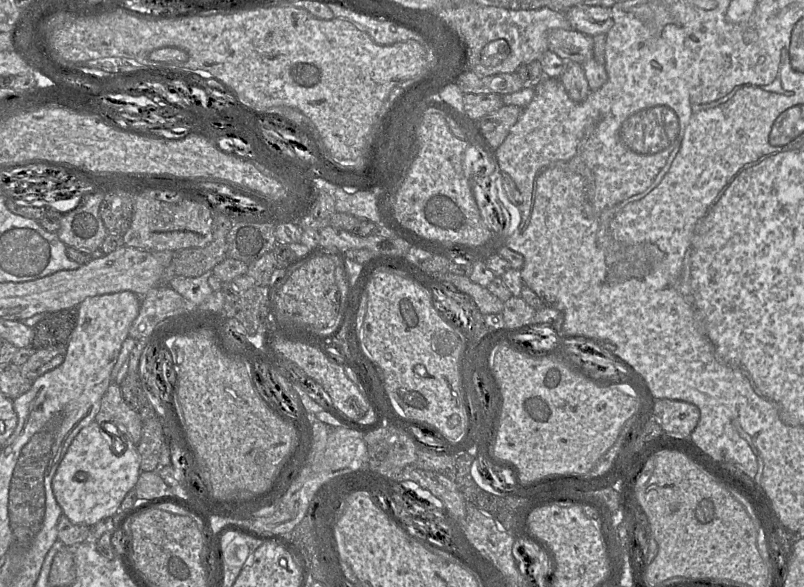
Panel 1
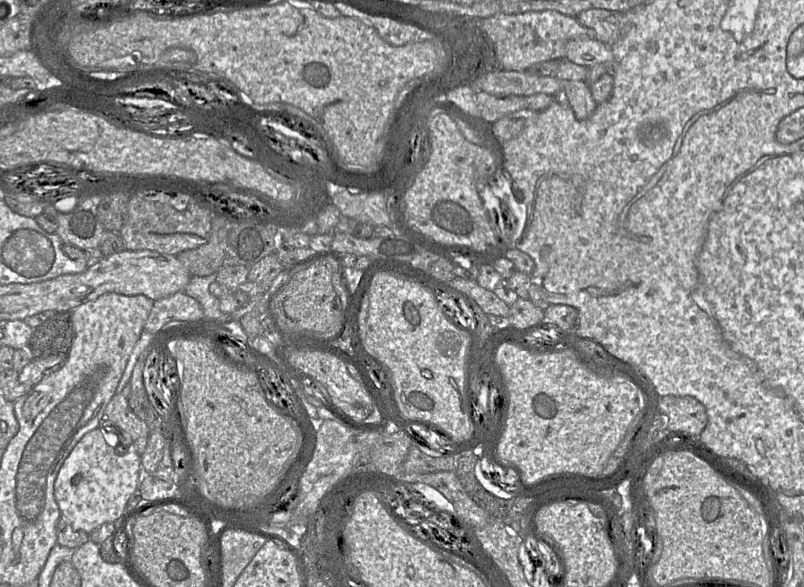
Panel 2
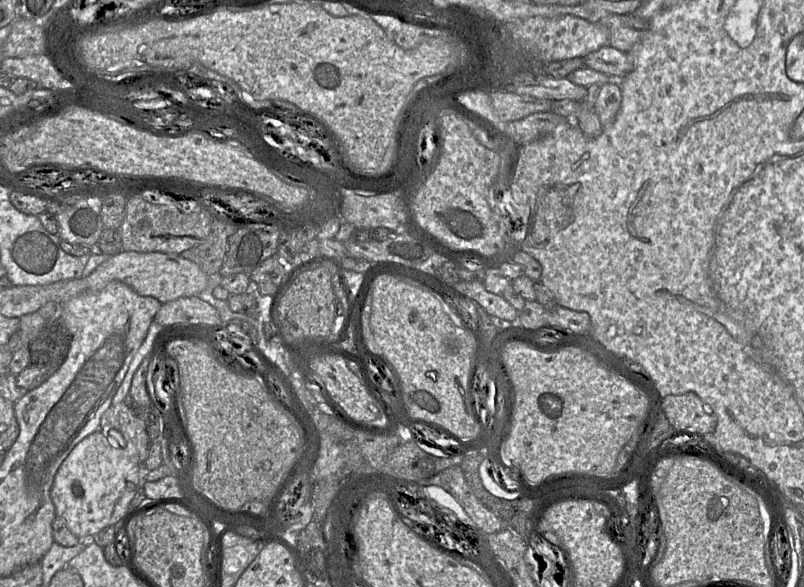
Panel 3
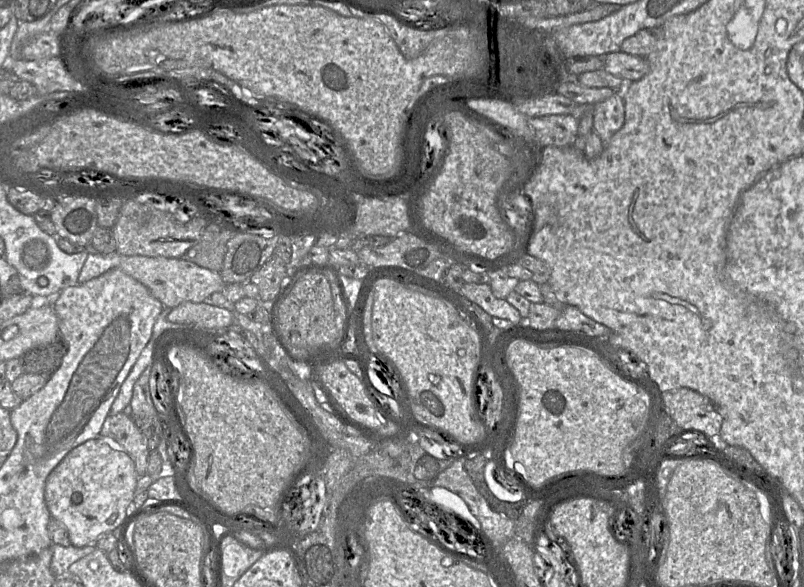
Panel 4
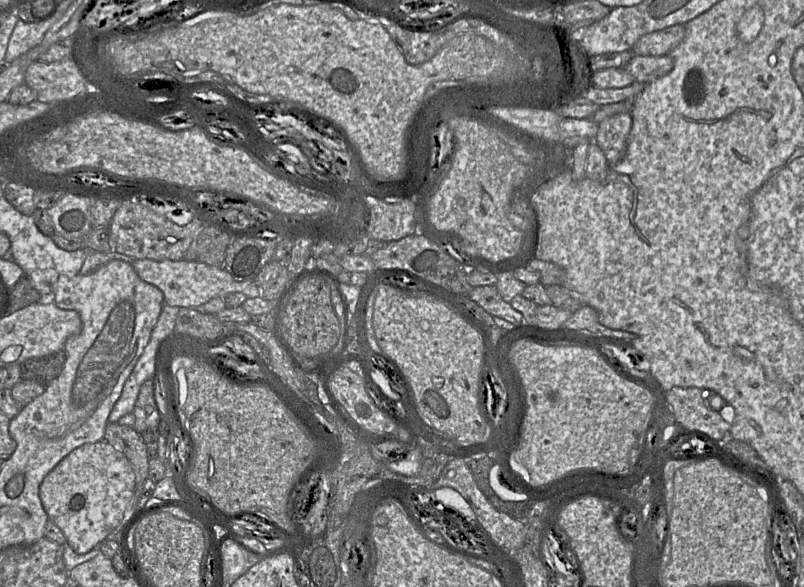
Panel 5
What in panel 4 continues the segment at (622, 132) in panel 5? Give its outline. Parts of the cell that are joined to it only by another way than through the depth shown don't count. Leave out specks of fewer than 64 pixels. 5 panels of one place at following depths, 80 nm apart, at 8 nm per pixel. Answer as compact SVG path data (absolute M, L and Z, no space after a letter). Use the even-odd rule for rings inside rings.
M620 92L594 104L593 131L607 144L610 139L623 127L625 122L625 102Z

